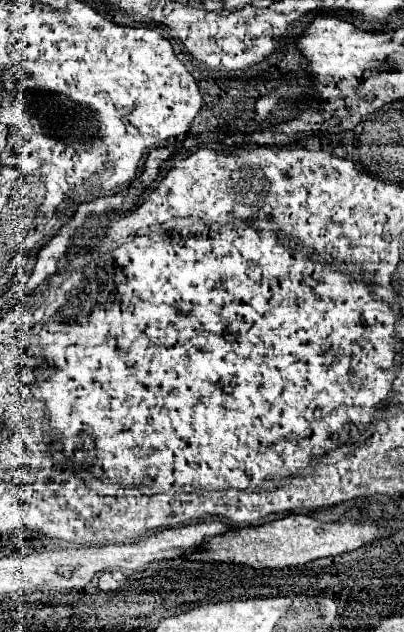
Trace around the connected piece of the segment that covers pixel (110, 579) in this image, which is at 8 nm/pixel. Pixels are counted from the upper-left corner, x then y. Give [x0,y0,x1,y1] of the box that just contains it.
[94,572,120,590]

